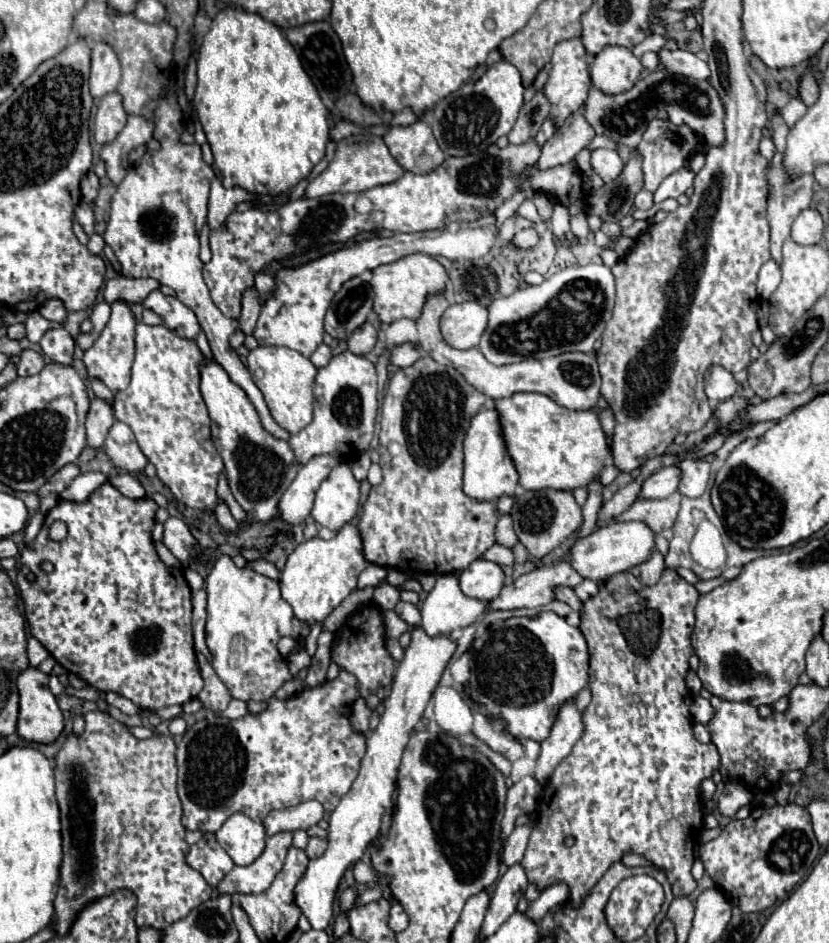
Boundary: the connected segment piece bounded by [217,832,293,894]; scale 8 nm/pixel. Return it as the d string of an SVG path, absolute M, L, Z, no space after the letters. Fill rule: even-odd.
M277 832L267 838L263 854L249 866L235 866L217 886L219 894L259 894L265 892L273 878L279 874L287 850L291 846L293 832Z

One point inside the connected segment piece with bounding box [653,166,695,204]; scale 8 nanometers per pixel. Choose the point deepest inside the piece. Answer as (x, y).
(673, 186)

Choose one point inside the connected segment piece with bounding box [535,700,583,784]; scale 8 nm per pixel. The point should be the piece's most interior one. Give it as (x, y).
(568, 726)

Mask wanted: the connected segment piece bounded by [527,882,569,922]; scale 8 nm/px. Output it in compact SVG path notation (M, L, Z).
M557 882L557 884L553 884L553 886L545 888L543 894L541 894L535 902L529 904L529 912L527 912L527 914L529 914L535 922L541 922L541 918L543 918L549 910L561 906L563 902L567 902L567 898L569 898L569 886L567 886L565 882Z

